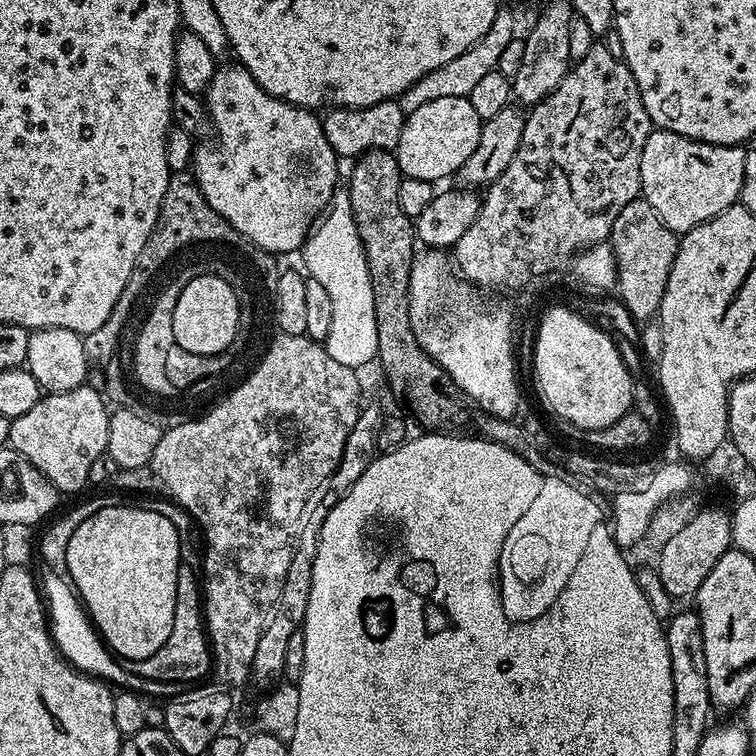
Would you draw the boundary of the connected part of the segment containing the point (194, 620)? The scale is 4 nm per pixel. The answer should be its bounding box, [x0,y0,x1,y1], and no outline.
[126,562,210,682]

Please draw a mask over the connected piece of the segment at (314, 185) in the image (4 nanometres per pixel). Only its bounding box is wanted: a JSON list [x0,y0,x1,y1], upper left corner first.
[190,62,340,253]

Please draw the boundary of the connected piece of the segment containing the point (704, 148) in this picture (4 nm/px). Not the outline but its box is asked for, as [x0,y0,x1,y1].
[640,130,745,234]

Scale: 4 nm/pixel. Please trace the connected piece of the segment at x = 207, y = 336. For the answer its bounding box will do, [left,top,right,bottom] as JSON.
[172,275,238,356]

